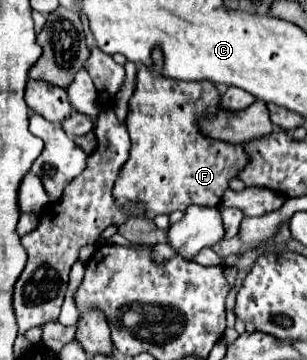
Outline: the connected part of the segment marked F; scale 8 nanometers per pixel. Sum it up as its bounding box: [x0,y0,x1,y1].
[114,46,248,218]

